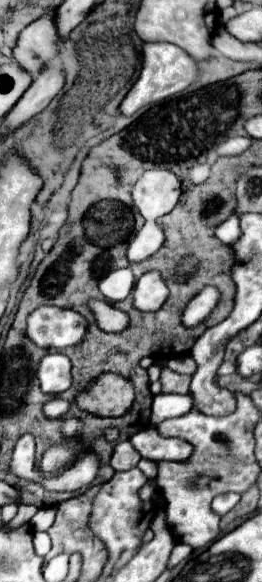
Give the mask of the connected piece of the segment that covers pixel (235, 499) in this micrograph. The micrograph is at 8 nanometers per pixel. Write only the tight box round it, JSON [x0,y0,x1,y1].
[212,494,240,516]

